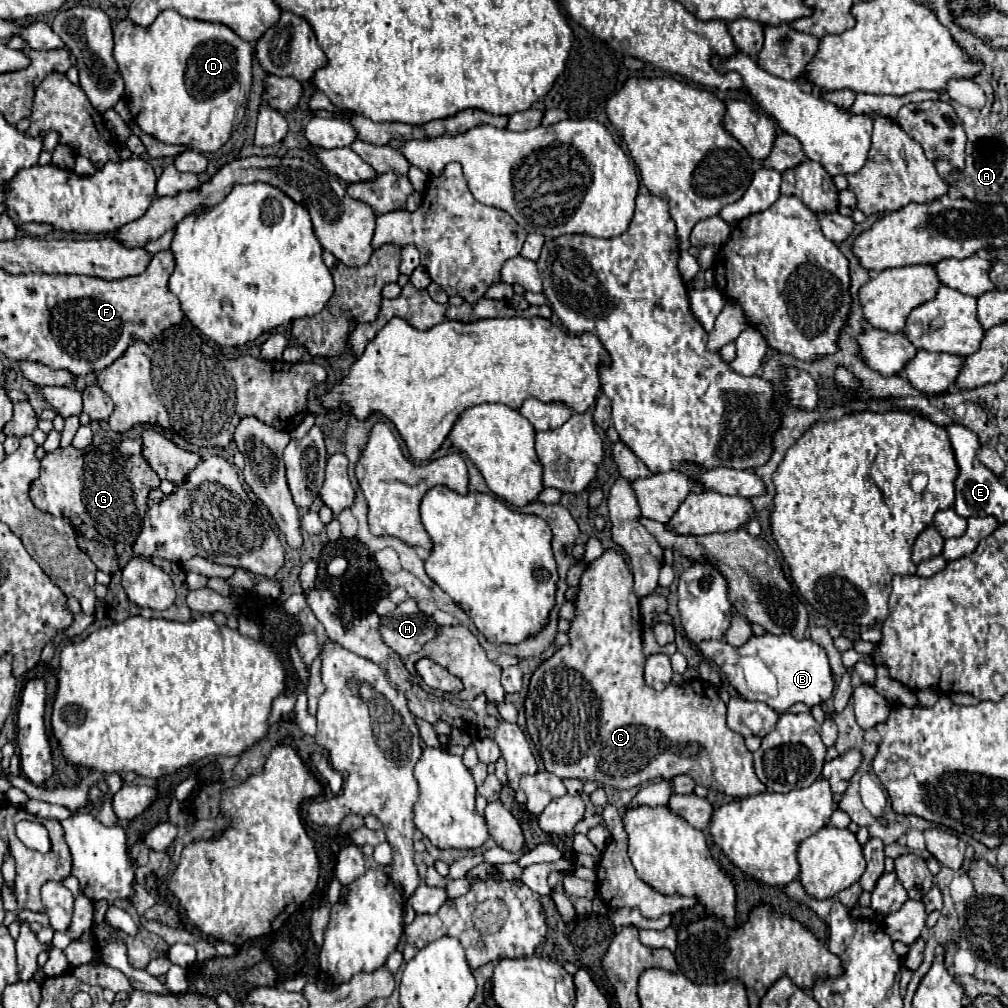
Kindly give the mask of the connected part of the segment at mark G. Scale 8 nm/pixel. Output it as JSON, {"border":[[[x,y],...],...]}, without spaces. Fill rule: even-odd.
{"border":[[[68,445],[52,453],[46,453],[46,457],[42,459],[40,477],[34,479],[30,485],[30,499],[40,511],[66,517],[74,527],[86,523],[92,525],[102,537],[108,537],[112,541],[132,543],[140,533],[144,509],[148,507],[148,491],[158,485],[160,485],[160,477],[152,471],[152,467],[144,461],[142,455],[122,455],[118,449],[114,455],[114,453],[104,453],[94,445],[86,449],[76,449]]]}

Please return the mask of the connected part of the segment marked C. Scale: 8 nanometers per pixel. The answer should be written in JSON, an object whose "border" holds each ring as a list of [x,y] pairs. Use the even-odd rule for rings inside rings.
{"border":[[[606,551],[602,557],[598,557],[596,561],[592,561],[588,565],[588,569],[582,573],[580,577],[580,591],[576,595],[574,601],[574,619],[570,621],[570,629],[568,629],[568,643],[562,645],[550,659],[546,659],[544,663],[540,663],[540,667],[534,671],[530,685],[528,685],[528,695],[526,695],[526,723],[528,723],[528,733],[544,761],[546,771],[558,775],[560,779],[566,777],[576,777],[576,779],[592,779],[602,783],[604,787],[616,787],[616,789],[632,789],[638,787],[646,781],[652,779],[674,779],[676,775],[690,775],[698,785],[704,785],[712,791],[724,793],[732,799],[744,799],[750,795],[758,795],[762,791],[766,791],[766,787],[758,781],[754,767],[752,767],[752,753],[746,749],[744,745],[744,737],[738,733],[732,733],[726,727],[726,703],[720,699],[718,691],[702,679],[692,679],[690,683],[682,683],[682,685],[674,685],[670,683],[664,691],[656,691],[652,687],[646,685],[644,677],[642,677],[642,621],[640,621],[640,599],[634,593],[634,583],[632,583],[632,573],[628,571],[622,555],[618,551]]]}

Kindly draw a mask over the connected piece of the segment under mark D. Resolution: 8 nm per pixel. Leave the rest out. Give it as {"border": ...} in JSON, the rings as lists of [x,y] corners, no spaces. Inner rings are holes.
{"border":[[[166,9],[164,13],[160,13],[156,17],[156,21],[150,27],[136,27],[132,25],[128,19],[120,21],[114,29],[114,61],[118,63],[118,71],[124,79],[124,99],[128,101],[128,109],[134,117],[134,121],[140,125],[140,129],[148,135],[152,135],[154,139],[166,143],[166,145],[184,145],[188,149],[196,149],[198,143],[198,151],[216,151],[218,147],[222,147],[230,135],[245,116],[246,103],[250,95],[250,85],[252,85],[252,59],[254,59],[254,47],[252,43],[240,39],[230,27],[222,25],[222,23],[208,23],[208,21],[198,21],[198,19],[186,19],[182,17],[178,11],[174,9]]]}

